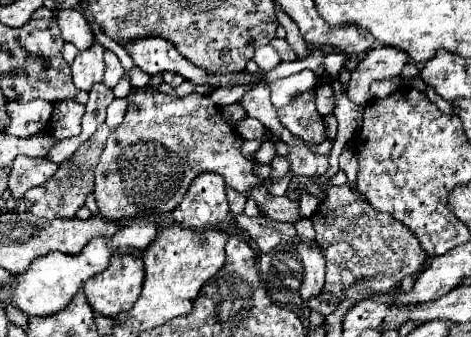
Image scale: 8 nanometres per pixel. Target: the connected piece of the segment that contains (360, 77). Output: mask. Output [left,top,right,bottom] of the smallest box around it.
[347,46,407,106]

